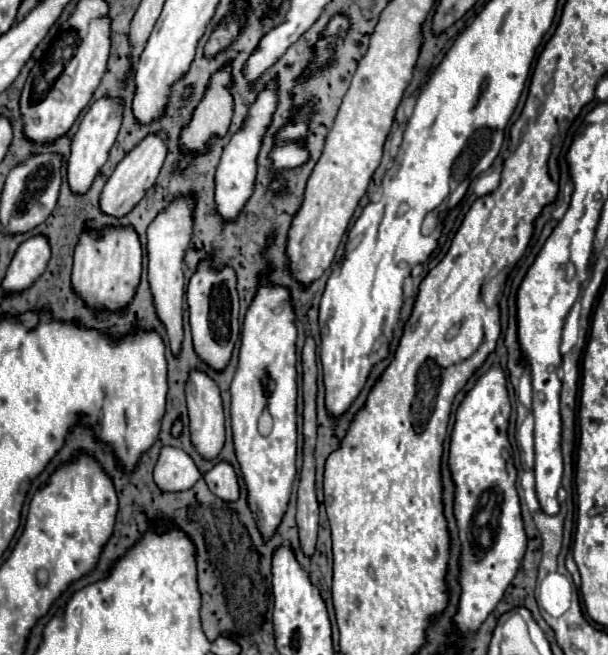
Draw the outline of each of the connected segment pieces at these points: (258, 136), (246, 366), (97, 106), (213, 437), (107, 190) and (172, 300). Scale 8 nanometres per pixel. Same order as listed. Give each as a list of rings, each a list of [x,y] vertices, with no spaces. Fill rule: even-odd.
[[[273,78],[265,84],[265,88],[259,92],[257,100],[249,106],[249,112],[247,112],[243,126],[231,136],[231,142],[223,150],[221,162],[219,162],[217,172],[215,172],[215,206],[217,206],[217,214],[225,222],[233,222],[253,194],[259,148],[261,148],[261,142],[263,142],[267,128],[271,126],[277,102],[279,102],[279,86],[277,86],[277,78]]]
[[[283,286],[259,288],[259,296],[251,302],[239,348],[239,366],[231,382],[231,428],[235,456],[247,488],[247,506],[263,540],[273,538],[281,524],[291,486],[297,474],[297,356],[295,356],[295,314],[289,290]],[[267,410],[273,418],[273,430],[267,438],[257,432],[257,420]]]
[[[113,98],[97,100],[85,114],[77,134],[71,140],[71,154],[67,158],[67,182],[73,194],[85,194],[91,188],[99,168],[107,162],[107,154],[117,138],[119,124],[121,124],[121,104],[119,100]]]
[[[191,372],[187,386],[187,408],[189,408],[189,436],[195,452],[203,460],[215,460],[217,454],[223,448],[225,442],[225,426],[223,426],[223,404],[221,404],[221,394],[217,384],[203,372]]]
[[[147,136],[141,144],[137,144],[115,168],[111,178],[107,180],[101,196],[99,196],[99,208],[103,214],[109,214],[113,218],[125,216],[143,196],[145,192],[155,184],[159,168],[163,166],[163,156],[167,156],[167,144],[163,136]]]
[[[177,198],[173,200],[167,210],[163,210],[147,228],[147,256],[149,256],[149,268],[147,268],[147,282],[153,296],[153,306],[157,312],[157,318],[167,330],[169,336],[169,348],[175,356],[181,352],[183,342],[183,292],[185,292],[185,278],[183,278],[183,256],[187,252],[187,240],[191,238],[191,204],[193,198]]]

